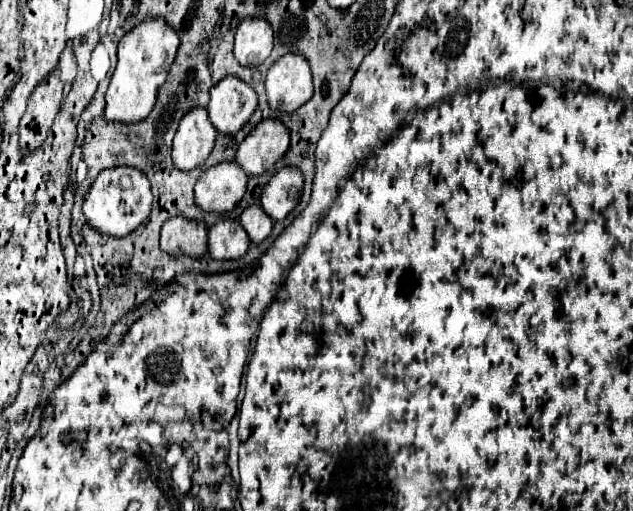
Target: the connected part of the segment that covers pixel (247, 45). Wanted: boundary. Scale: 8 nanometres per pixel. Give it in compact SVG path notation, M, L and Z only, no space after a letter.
M245 19L235 33L235 59L241 67L259 67L273 49L273 29L265 19Z

